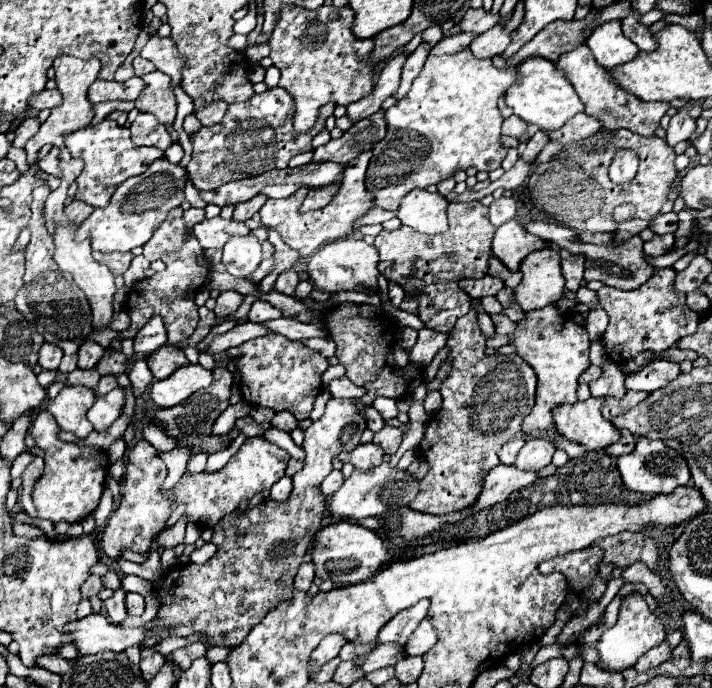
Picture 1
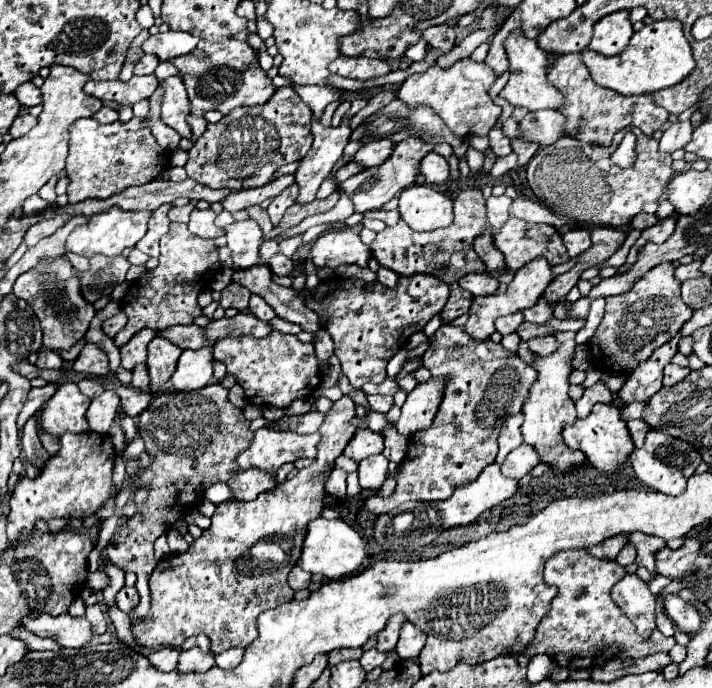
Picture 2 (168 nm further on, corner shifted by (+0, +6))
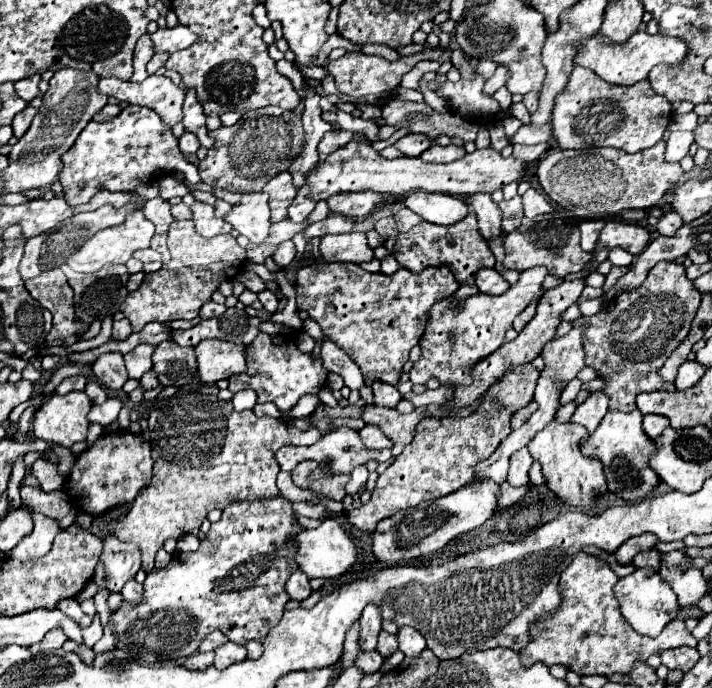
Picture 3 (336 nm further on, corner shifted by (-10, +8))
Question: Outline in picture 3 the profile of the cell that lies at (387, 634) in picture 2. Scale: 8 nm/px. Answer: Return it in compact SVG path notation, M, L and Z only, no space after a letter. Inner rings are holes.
M384 630L378 634L378 646L376 646L376 650L384 656L384 658L388 658L394 650L398 650L398 640L396 640L396 636L394 634L386 634Z

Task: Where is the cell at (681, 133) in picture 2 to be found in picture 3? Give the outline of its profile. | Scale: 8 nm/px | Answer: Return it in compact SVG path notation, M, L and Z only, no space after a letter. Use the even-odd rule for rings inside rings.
M672 132L668 138L666 160L668 162L680 162L688 154L692 142L694 142L692 132Z

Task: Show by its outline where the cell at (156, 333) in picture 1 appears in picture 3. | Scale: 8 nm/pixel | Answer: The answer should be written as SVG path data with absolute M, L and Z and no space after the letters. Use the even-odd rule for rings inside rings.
M140 344L138 348L134 348L134 352L124 354L124 362L130 378L140 380L144 372L152 370L152 352L154 352L154 346Z

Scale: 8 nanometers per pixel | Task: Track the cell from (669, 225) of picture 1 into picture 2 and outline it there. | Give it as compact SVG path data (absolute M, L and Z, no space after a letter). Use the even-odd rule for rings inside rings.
M638 214L632 222L630 222L630 226L632 228L638 228L638 230L644 230L644 228L650 228L650 226L654 226L654 224L658 224L660 222L660 218L658 216L654 216L654 214Z

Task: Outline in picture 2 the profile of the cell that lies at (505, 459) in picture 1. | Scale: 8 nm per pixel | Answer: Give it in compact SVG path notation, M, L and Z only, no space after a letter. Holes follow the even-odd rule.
M516 414L516 416L508 418L508 422L504 422L504 426L500 430L500 438L498 438L498 444L500 444L500 452L496 458L498 464L504 462L508 452L512 452L514 448L518 448L524 442L522 434L520 434L520 424L522 424L522 414Z

